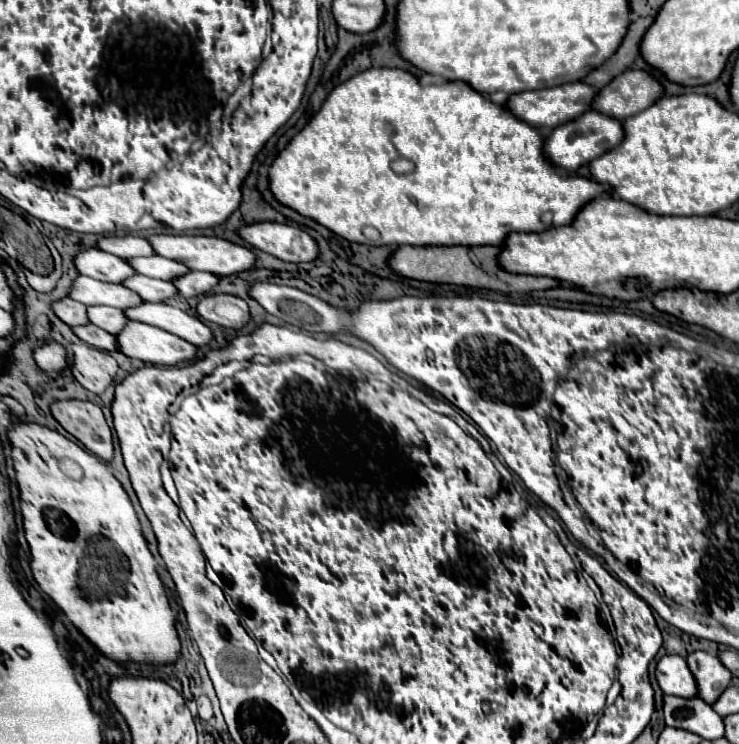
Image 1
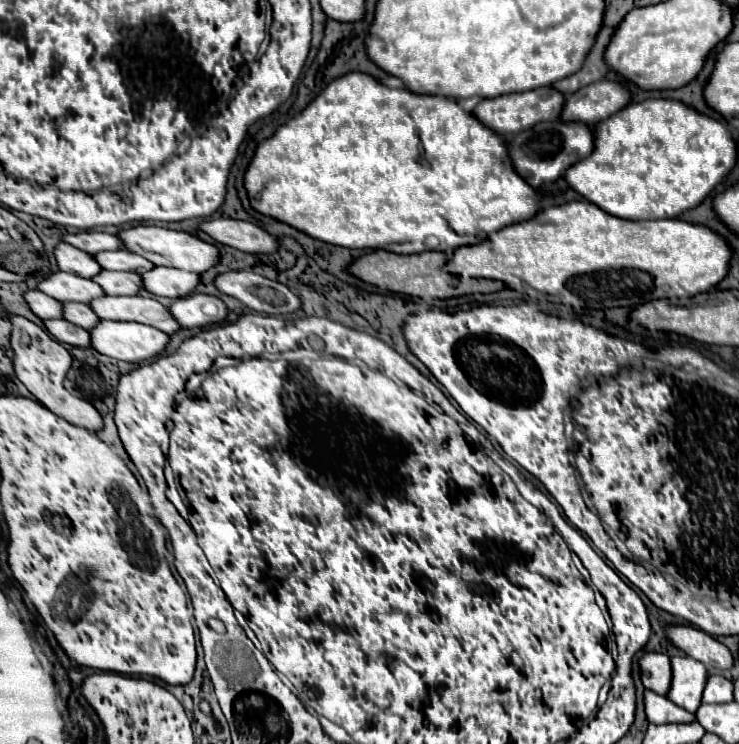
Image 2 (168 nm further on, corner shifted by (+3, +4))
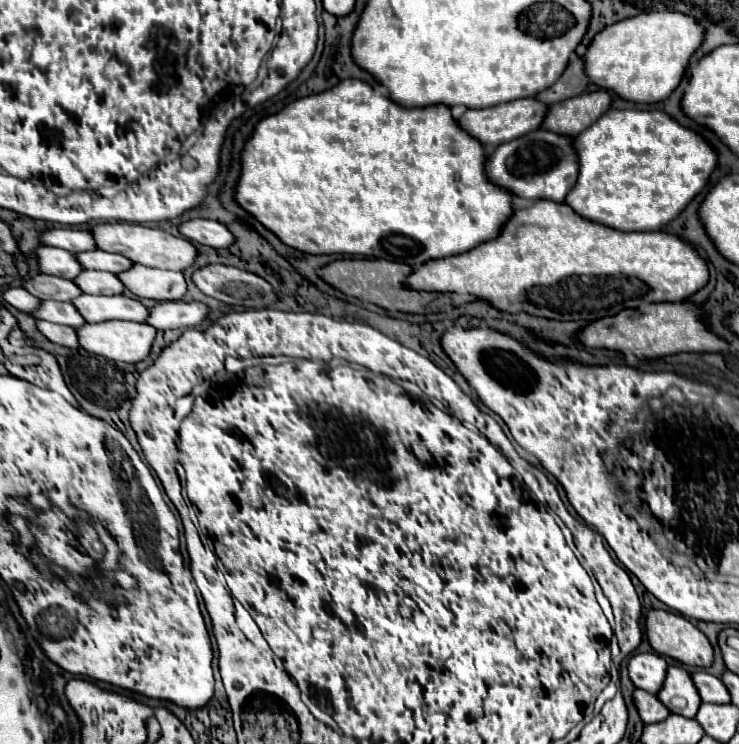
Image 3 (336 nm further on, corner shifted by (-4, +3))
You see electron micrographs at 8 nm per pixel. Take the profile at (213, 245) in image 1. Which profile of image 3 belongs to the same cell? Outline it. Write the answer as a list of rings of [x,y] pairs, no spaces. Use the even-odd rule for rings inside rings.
[[[100,224],[92,230],[94,238],[98,238],[98,248],[106,252],[118,252],[126,258],[130,258],[134,264],[150,266],[150,268],[166,268],[166,270],[178,270],[176,266],[192,266],[196,262],[198,250],[196,246],[182,238],[182,236],[172,236],[160,228],[146,228],[140,224]]]

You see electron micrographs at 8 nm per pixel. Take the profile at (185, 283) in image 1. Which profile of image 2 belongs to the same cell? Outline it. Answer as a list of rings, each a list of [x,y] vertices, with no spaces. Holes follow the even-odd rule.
[[[153,267],[151,271],[143,273],[143,287],[159,297],[183,297],[193,293],[193,289],[199,283],[199,275],[173,269],[173,267]]]

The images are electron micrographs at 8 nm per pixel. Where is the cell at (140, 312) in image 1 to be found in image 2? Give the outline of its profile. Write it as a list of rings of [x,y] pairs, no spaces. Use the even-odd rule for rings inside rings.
[[[97,297],[95,301],[89,301],[91,309],[99,319],[111,319],[111,321],[135,321],[145,323],[155,329],[161,329],[163,333],[171,335],[179,329],[171,313],[155,299],[149,297]]]

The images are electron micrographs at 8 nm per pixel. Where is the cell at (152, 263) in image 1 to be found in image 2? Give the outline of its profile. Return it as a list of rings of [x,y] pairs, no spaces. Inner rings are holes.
[[[117,249],[117,251],[107,251],[107,253],[95,253],[93,255],[95,261],[99,261],[99,265],[103,265],[103,269],[109,271],[133,271],[133,273],[145,273],[149,269],[153,269],[155,265],[127,249]]]

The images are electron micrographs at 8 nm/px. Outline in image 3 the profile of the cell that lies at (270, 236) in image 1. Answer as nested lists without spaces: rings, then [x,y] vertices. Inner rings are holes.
[[[194,218],[184,224],[180,224],[180,232],[184,238],[206,244],[212,248],[228,248],[236,242],[234,234],[220,222],[216,220],[204,220],[204,218]]]

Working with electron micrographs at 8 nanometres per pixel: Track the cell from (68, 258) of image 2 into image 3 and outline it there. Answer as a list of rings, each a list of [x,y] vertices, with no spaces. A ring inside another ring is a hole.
[[[38,246],[36,254],[38,254],[40,272],[44,272],[44,274],[54,274],[60,278],[74,280],[84,270],[82,264],[78,262],[78,258],[74,254],[70,254],[68,250],[52,248],[52,246]]]

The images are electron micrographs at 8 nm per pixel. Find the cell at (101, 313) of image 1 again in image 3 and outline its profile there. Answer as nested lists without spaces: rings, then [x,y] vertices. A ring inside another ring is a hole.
[[[44,300],[42,306],[34,312],[36,322],[38,320],[48,320],[48,322],[56,322],[56,324],[66,324],[72,328],[80,328],[86,324],[86,320],[82,318],[82,314],[78,312],[76,306],[72,306],[72,302],[54,302],[54,300]]]

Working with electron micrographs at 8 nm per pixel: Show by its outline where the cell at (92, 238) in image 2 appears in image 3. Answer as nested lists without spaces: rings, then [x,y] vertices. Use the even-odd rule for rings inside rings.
[[[58,228],[58,230],[48,230],[40,236],[42,244],[46,246],[60,246],[70,250],[72,254],[80,254],[86,250],[96,250],[96,242],[92,232],[88,230],[68,230],[68,228]]]

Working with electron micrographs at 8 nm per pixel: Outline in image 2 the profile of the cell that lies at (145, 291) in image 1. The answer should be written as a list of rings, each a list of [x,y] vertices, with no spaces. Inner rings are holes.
[[[103,271],[99,277],[93,277],[95,283],[105,291],[105,295],[135,295],[143,281],[137,273],[121,273],[121,271]]]

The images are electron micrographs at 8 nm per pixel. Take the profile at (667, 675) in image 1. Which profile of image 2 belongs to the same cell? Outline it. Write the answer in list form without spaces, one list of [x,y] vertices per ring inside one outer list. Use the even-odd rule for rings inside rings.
[[[643,653],[639,657],[641,683],[645,689],[651,689],[659,695],[665,695],[671,687],[671,663],[663,653]]]

